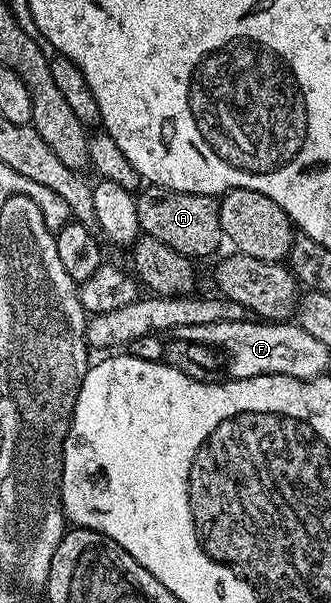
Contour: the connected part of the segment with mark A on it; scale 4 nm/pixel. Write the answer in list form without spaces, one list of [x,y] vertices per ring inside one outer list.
[[[167,189],[143,191],[136,195],[138,225],[143,234],[158,237],[162,245],[170,245],[170,249],[193,261],[199,261],[203,255],[212,255],[219,249],[224,234],[220,224],[220,200],[217,196]]]

